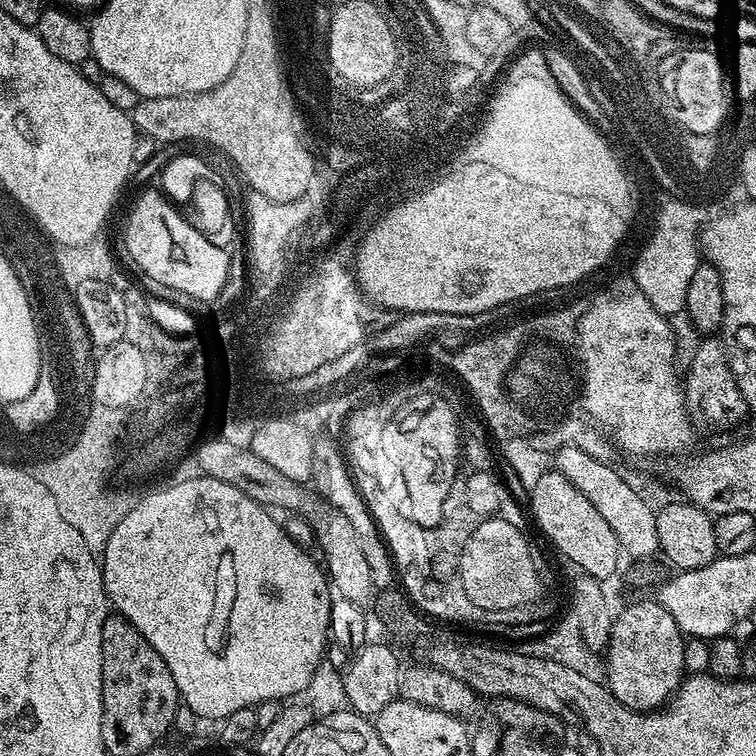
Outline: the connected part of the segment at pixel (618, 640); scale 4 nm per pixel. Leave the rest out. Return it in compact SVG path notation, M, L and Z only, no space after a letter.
M655 599L632 604L612 621L608 637L607 687L618 702L637 710L655 710L667 701L685 679L684 643L686 637Z

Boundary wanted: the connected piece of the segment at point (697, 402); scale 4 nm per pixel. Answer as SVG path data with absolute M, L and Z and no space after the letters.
M716 338L703 339L693 351L690 368L686 374L686 386L682 391L686 399L689 418L695 429L728 430L749 415L745 396L738 390L737 380L728 364L725 345Z

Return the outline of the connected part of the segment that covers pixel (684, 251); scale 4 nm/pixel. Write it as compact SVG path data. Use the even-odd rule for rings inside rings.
M668 204L660 216L657 236L653 237L652 244L644 252L643 259L634 264L636 280L634 286L640 291L658 312L666 318L671 318L675 312L684 311L686 302L686 290L690 290L690 278L694 278L696 261L692 258L691 237L694 236L693 229L696 227L698 214L692 207L684 204Z

